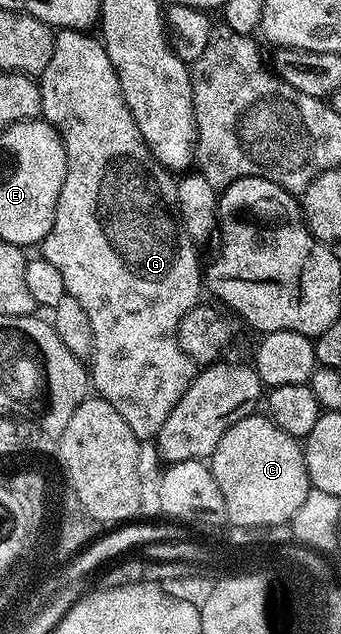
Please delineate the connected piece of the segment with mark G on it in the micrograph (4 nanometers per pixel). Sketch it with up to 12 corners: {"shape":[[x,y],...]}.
{"shape":[[103,40],[38,78],[68,160],[42,256],[91,388],[155,438],[202,261]]}

